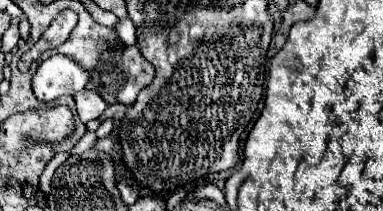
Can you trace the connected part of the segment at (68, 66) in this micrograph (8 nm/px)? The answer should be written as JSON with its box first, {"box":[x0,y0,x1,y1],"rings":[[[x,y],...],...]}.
{"box":[32,55,90,103],"rings":[[[52,55],[40,63],[32,77],[32,91],[38,101],[50,103],[62,95],[74,95],[90,81],[88,71],[66,55]]]}

